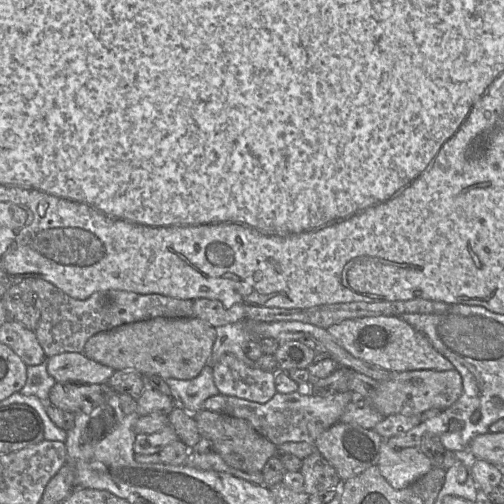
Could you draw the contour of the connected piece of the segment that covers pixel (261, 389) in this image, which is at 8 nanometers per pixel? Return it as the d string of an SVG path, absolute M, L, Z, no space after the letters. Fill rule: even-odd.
M232 354L222 356L212 367L212 374L215 386L223 395L266 403L277 392L275 374L250 368Z

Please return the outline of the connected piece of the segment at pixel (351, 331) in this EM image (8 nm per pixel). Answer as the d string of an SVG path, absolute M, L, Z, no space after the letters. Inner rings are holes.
M399 316L352 318L327 328L345 350L354 357L390 372L414 370L448 371L453 364L439 353L429 339Z

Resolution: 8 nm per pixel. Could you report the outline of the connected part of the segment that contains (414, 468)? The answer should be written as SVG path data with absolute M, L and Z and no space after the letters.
M384 439L380 444L377 466L396 490L408 487L433 468L431 460L417 447L394 448Z

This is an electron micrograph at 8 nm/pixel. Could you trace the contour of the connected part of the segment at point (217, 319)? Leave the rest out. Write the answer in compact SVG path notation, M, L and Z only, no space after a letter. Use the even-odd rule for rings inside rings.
M200 298L193 301L193 317L200 318L213 327L240 322L245 319L244 305L250 304L223 304L220 300Z

